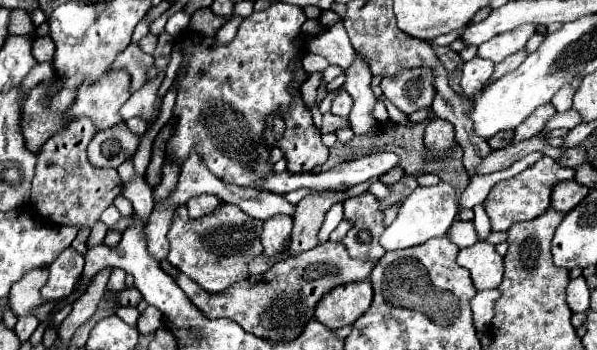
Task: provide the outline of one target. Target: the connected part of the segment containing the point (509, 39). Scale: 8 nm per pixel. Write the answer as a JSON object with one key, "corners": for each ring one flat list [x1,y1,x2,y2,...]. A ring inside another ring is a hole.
{"corners":[[523,24,511,32,503,32,497,38,491,38,489,42,479,46,477,56,479,58,487,58,487,60,495,60,495,64,499,64,501,60,505,60,509,54,525,48,527,40,535,34,535,24]]}

